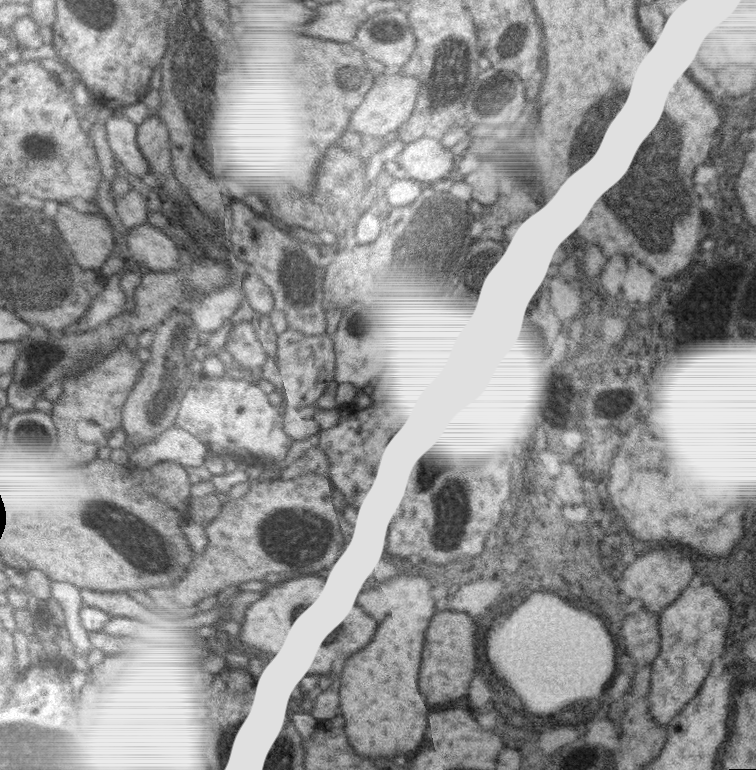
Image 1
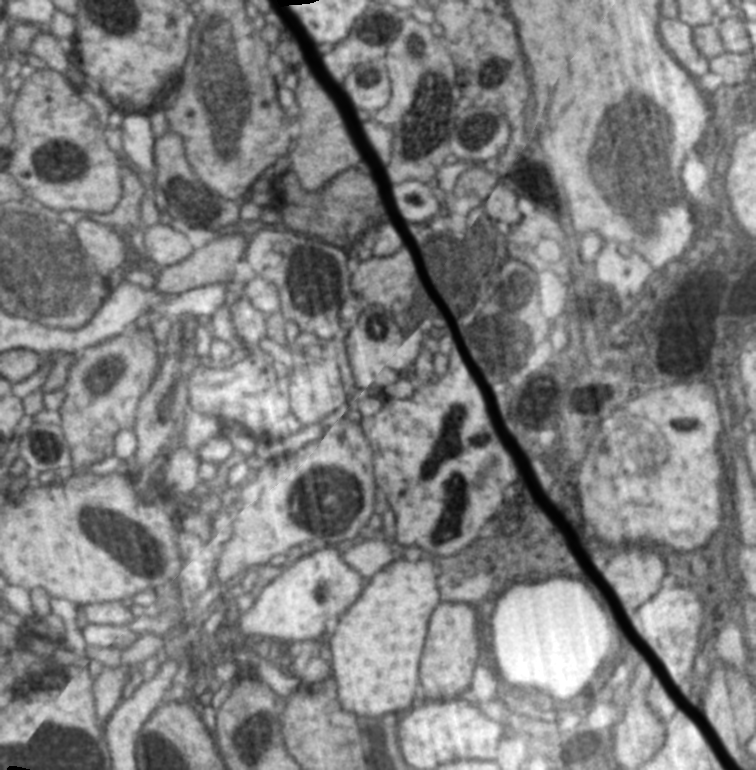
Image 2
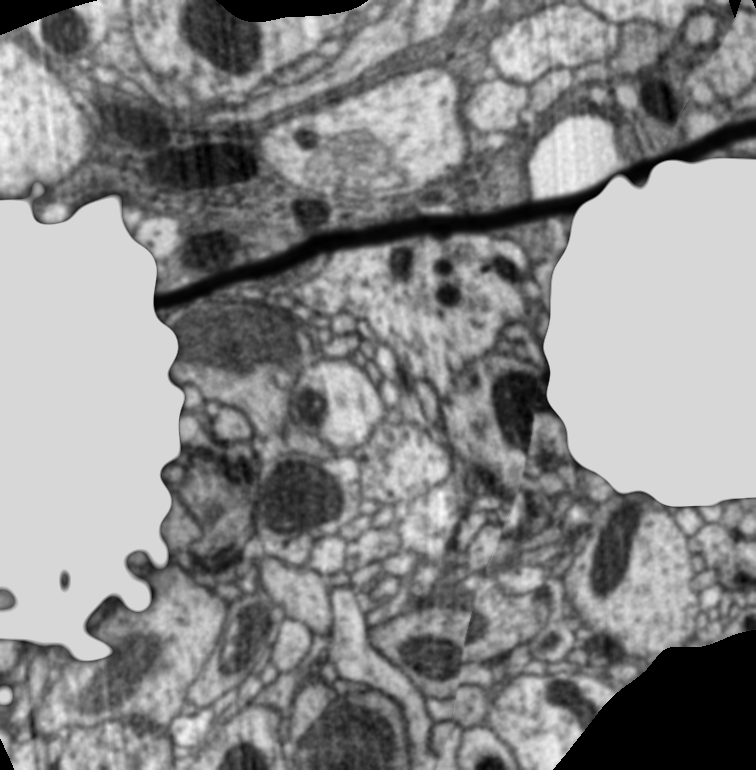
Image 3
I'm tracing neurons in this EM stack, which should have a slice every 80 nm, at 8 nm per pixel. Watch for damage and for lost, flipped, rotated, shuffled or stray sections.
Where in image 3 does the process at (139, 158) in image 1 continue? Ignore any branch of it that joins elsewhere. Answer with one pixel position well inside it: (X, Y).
(188, 731)

